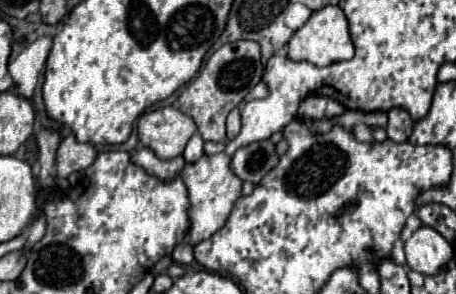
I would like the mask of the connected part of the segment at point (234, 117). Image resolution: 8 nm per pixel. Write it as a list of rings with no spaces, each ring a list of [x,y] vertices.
[[[238,107],[230,111],[228,121],[226,121],[226,131],[228,131],[228,133],[226,133],[228,139],[234,139],[234,137],[238,135],[238,131],[240,131],[240,109],[238,109]]]

